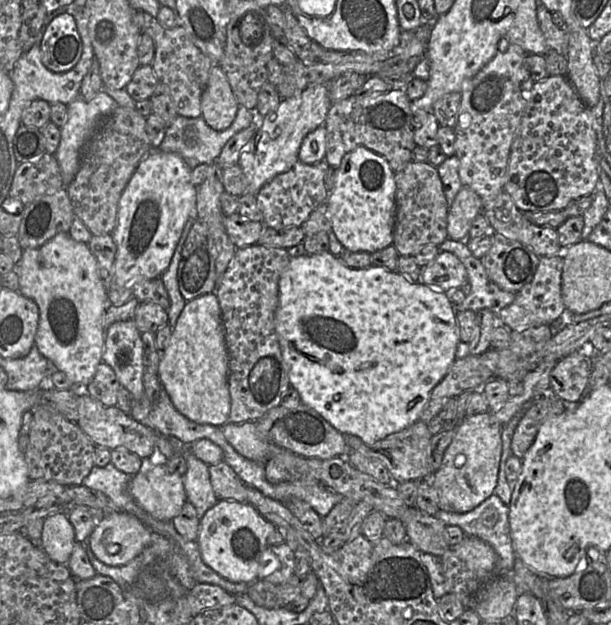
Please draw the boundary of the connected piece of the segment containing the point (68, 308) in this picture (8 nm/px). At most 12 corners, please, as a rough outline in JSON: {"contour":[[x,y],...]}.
{"contour":[[88,244],[24,249],[36,347],[74,386],[102,362],[110,306]]}

